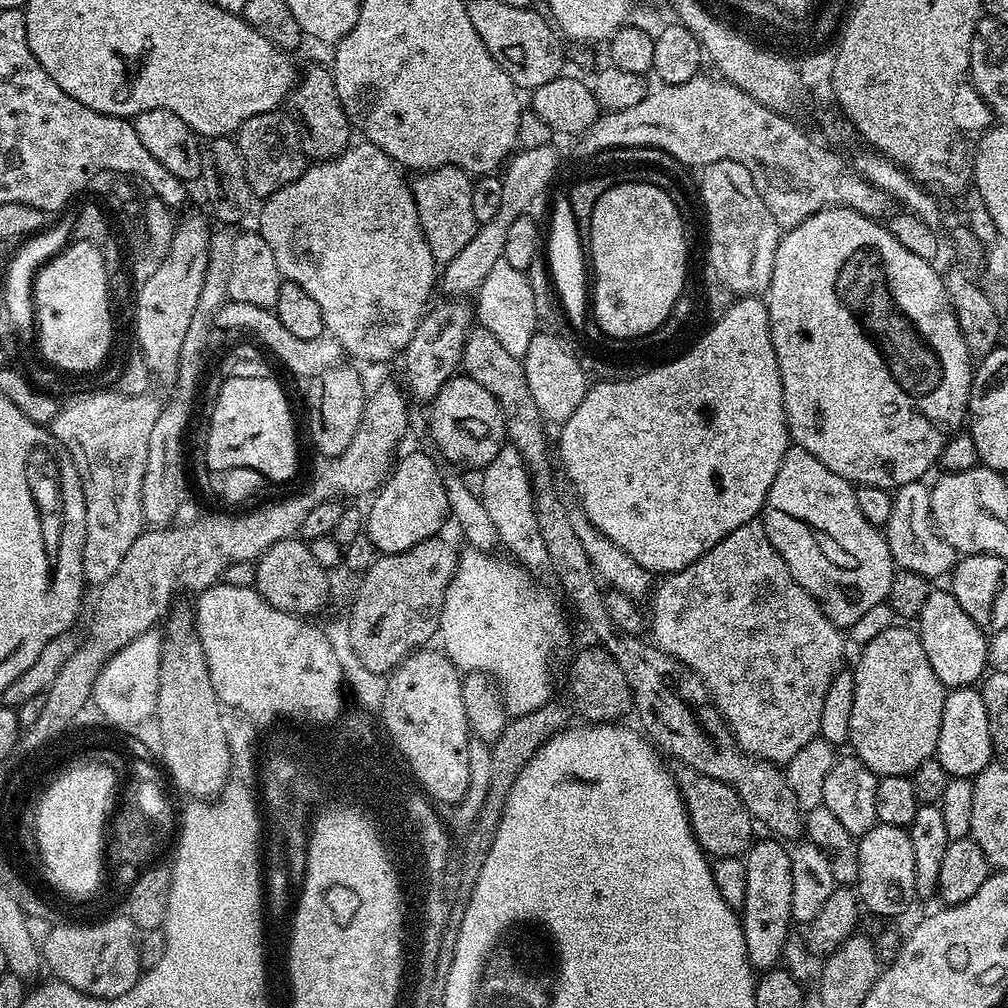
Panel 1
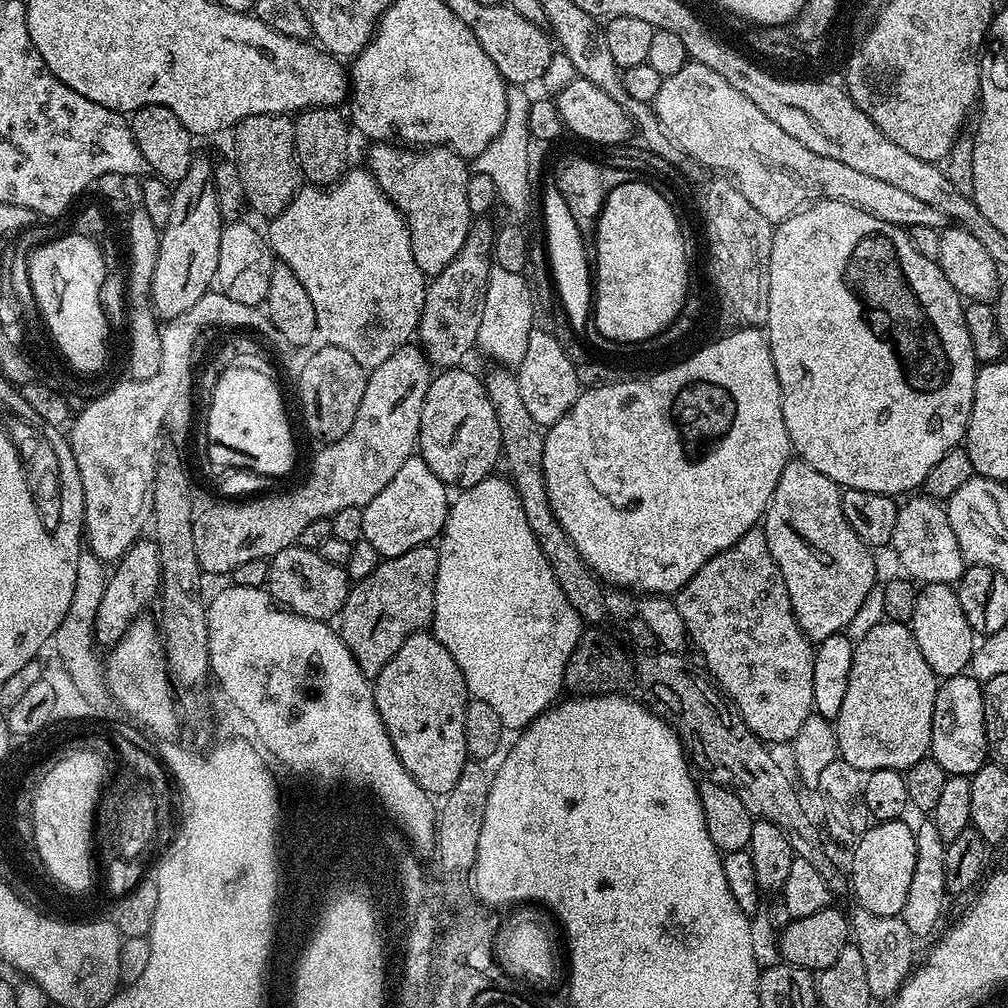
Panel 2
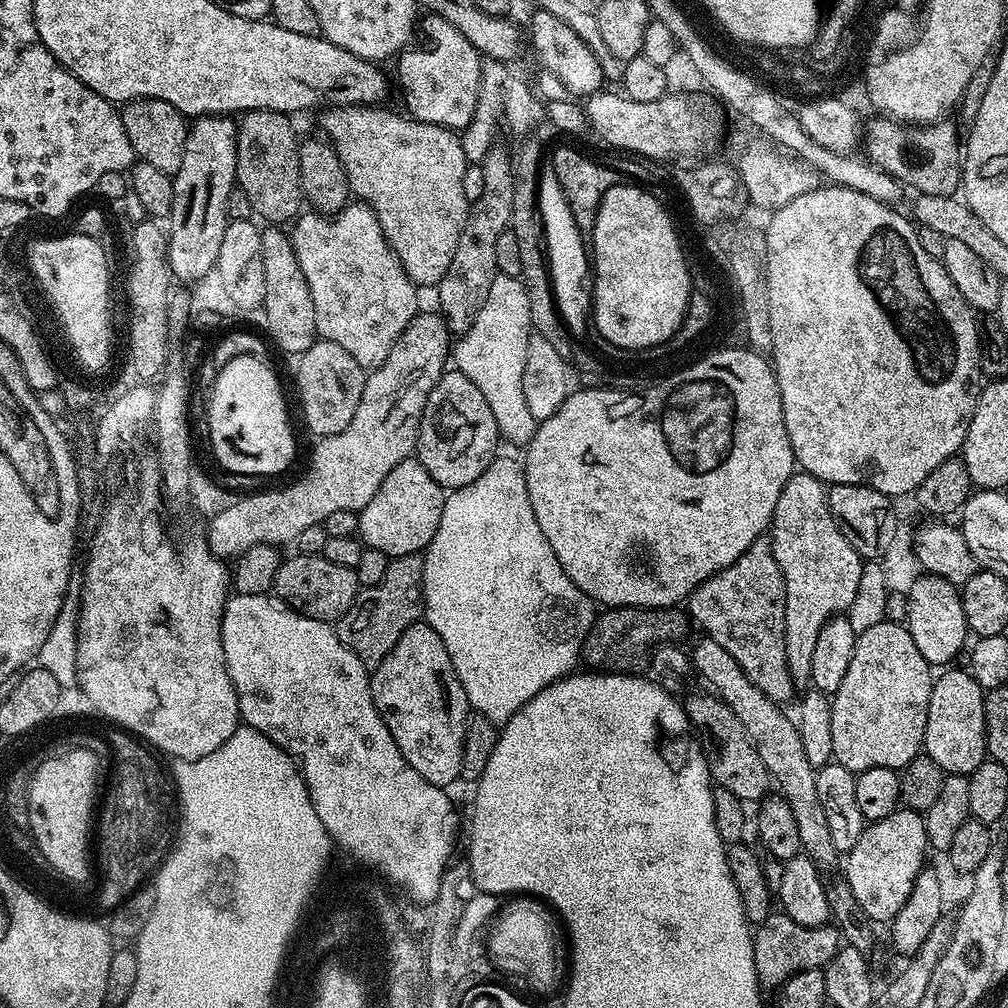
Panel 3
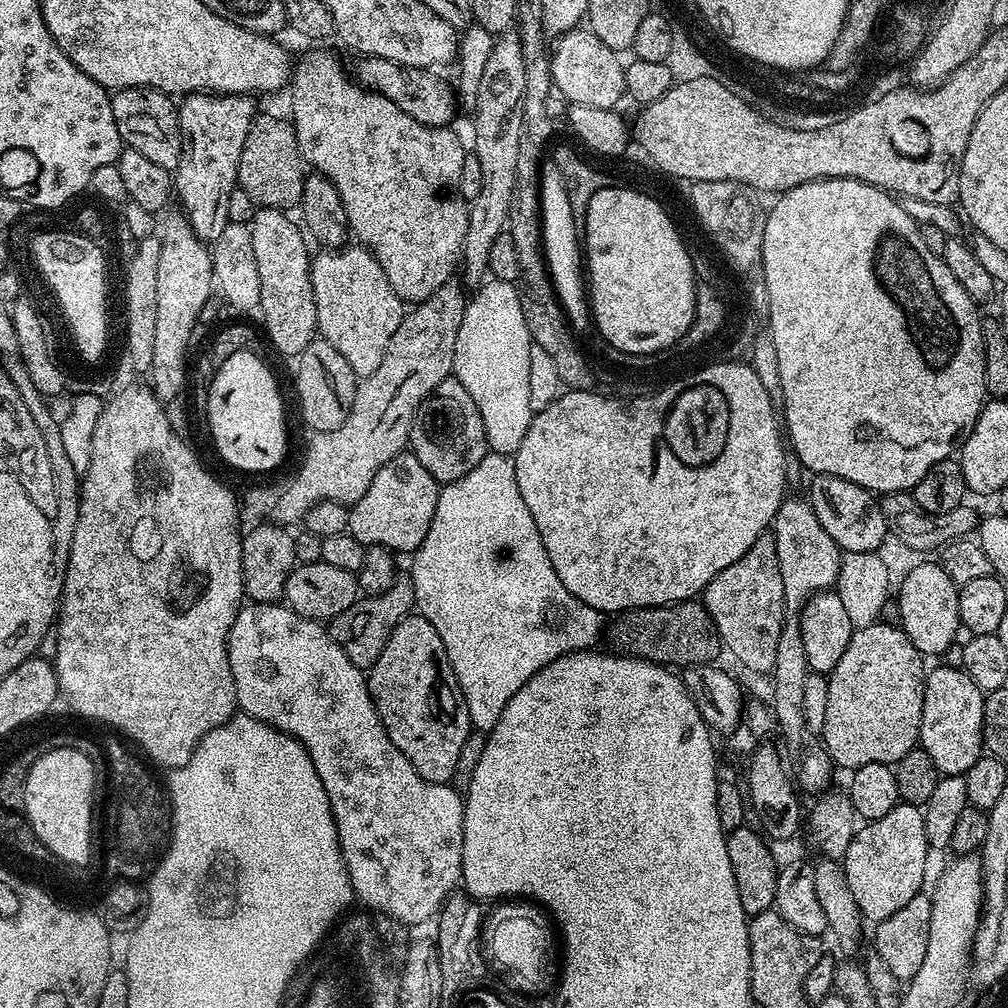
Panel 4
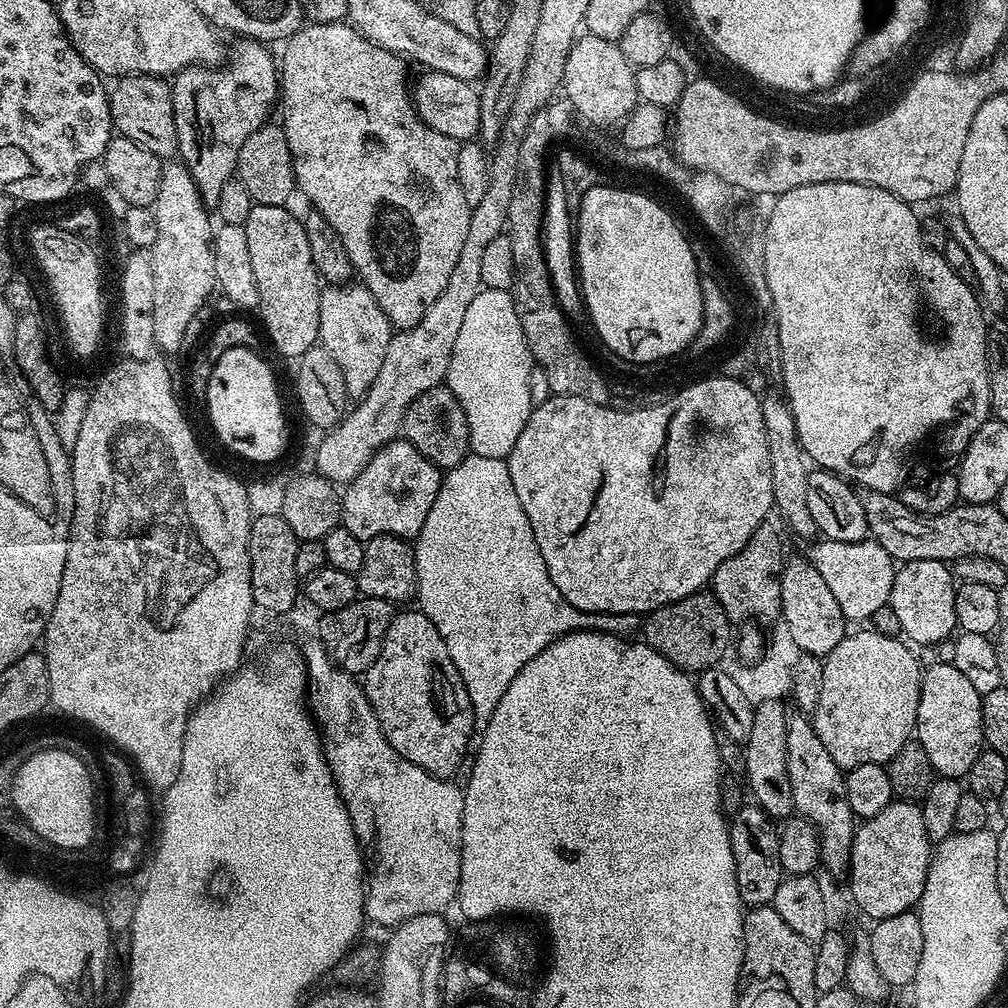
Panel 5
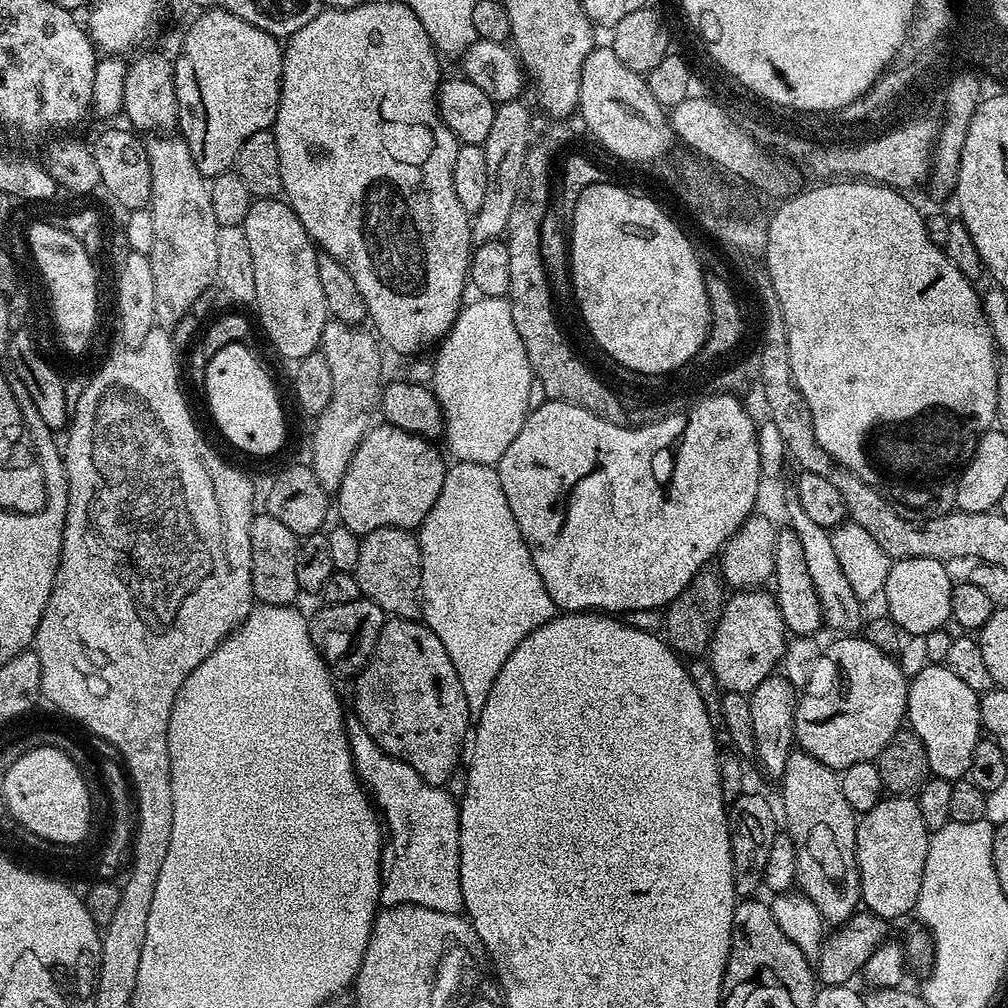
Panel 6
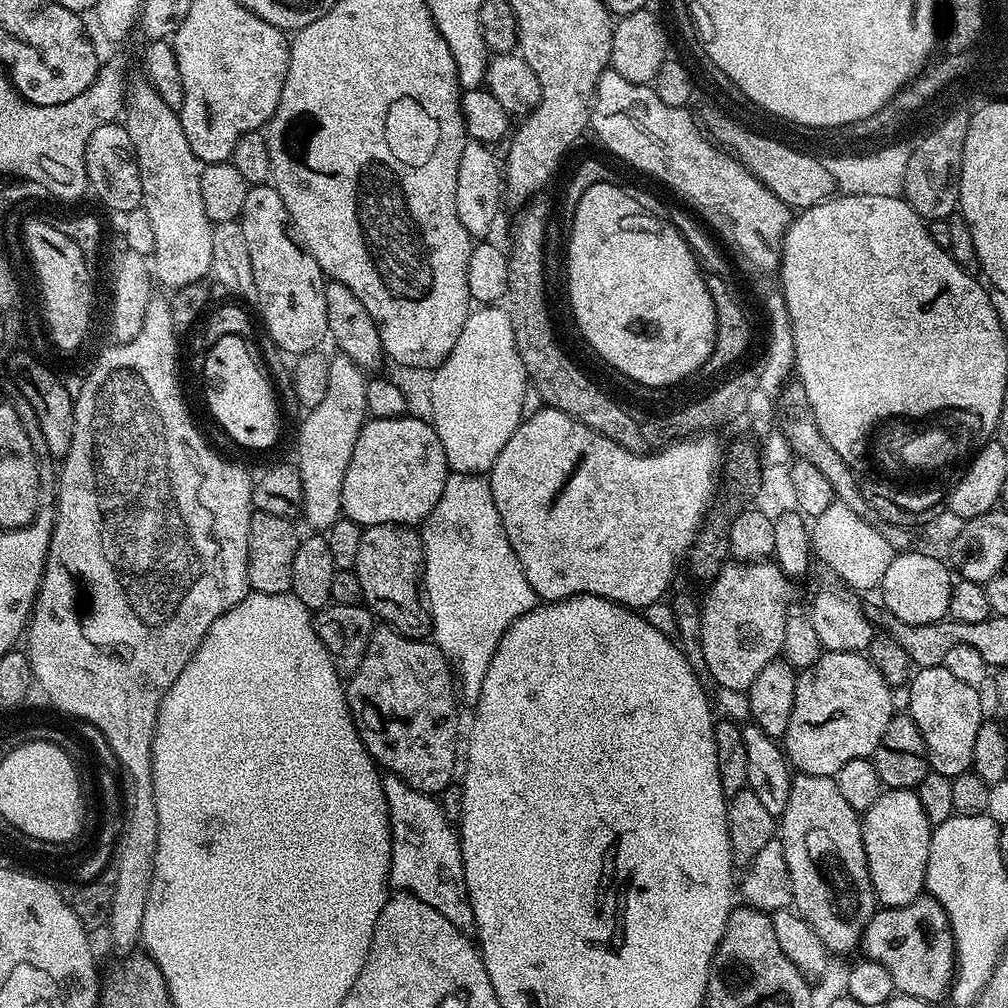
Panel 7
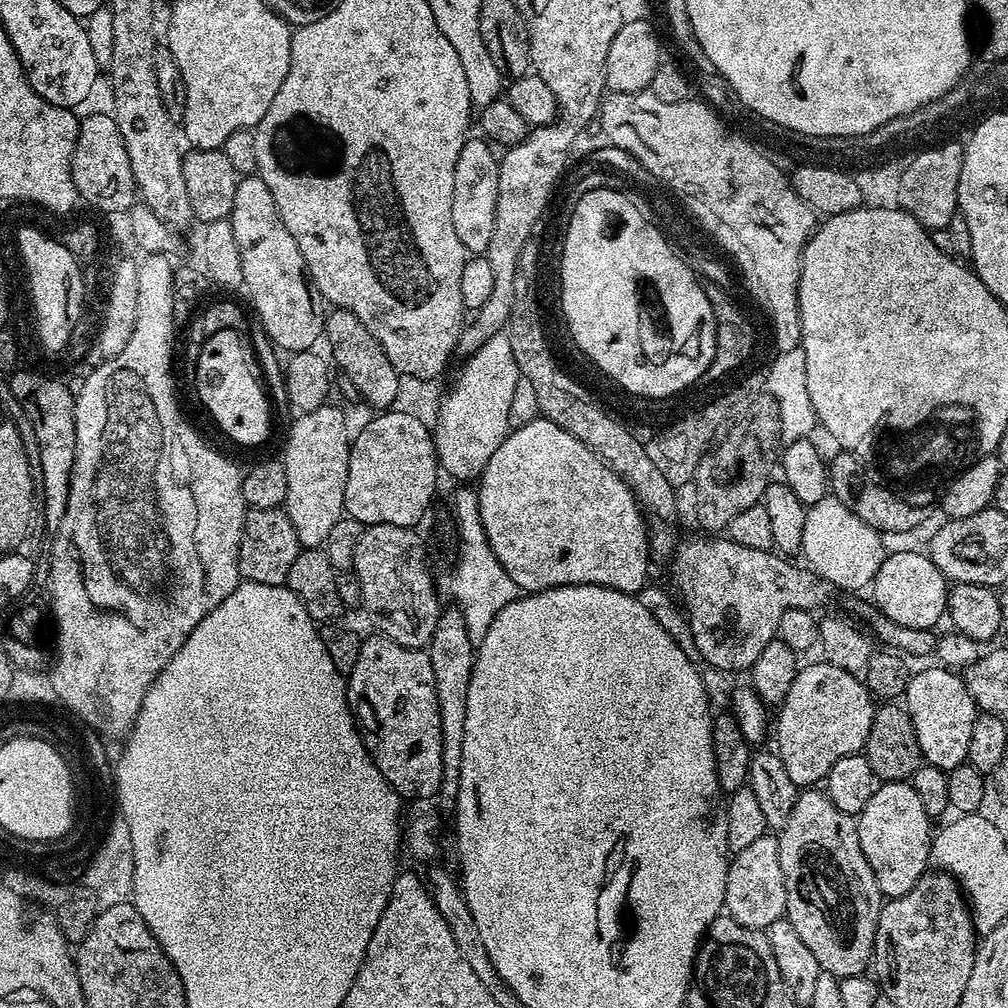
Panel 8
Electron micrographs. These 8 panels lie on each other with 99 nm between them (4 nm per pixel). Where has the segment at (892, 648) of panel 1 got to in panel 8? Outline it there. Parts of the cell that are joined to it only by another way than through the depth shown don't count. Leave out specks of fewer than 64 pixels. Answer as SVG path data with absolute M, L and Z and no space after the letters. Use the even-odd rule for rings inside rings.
M819 662L820 664L808 664L806 663L799 669L794 678L794 682L790 685L789 693L786 694L784 701L778 706L780 712L777 716L774 716L774 726L776 722L776 744L775 747L780 753L782 758L782 766L786 766L786 774L790 774L790 782L794 782L798 786L816 786L816 784L827 777L828 772L834 766L834 762L838 762L838 758L846 758L853 754L860 754L865 751L868 743L868 735L870 734L870 726L874 722L874 714L876 713L877 705L874 703L874 697L872 693L868 691L865 681L861 679L857 673L847 672L842 670L842 666L834 666L827 662Z

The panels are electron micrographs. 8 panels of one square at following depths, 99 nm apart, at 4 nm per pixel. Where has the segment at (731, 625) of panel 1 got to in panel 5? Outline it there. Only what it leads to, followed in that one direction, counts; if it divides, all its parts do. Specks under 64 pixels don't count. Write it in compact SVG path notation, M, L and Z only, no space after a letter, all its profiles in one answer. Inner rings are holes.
M765 522L758 526L758 530L754 530L754 534L750 534L750 542L746 542L746 546L738 550L738 554L726 558L726 562L718 566L710 581L710 591L716 595L718 602L722 602L729 621L748 620L744 622L759 622L768 626L780 616L780 575L785 559L786 551L784 552L784 544L780 541L779 530L772 522Z

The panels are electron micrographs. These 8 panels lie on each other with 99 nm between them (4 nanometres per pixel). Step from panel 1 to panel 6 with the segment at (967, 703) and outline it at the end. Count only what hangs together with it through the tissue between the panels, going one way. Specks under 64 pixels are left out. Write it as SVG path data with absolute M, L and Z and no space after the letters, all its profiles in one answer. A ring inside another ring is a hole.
M932 662L908 685L907 727L926 746L928 770L943 780L963 780L974 758L974 746L982 738L980 698L966 682L957 678L943 663Z

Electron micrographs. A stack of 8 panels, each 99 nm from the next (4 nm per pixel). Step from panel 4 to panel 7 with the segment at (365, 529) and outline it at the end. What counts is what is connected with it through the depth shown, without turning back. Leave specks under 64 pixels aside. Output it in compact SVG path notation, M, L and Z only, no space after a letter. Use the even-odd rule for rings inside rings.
M411 414L395 416L394 418L382 418L381 420L372 418L364 423L362 430L358 434L358 442L354 442L354 454L350 454L350 466L346 466L346 478L342 478L342 506L341 513L347 519L354 521L361 526L371 524L390 523L419 526L424 519L434 510L438 498L442 498L442 486L446 486L446 478L450 475L450 469L446 462L446 450L442 450L442 442L438 438L436 429L432 427L428 420L420 420Z

